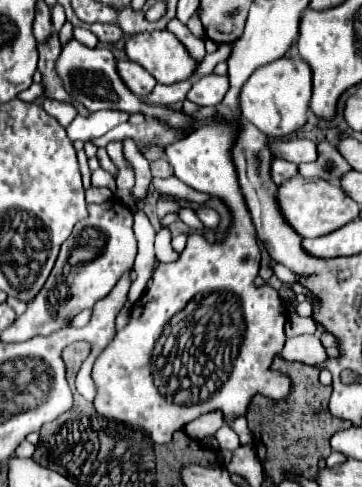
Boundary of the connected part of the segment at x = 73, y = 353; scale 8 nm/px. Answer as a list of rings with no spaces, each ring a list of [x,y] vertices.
[[[78,341],[78,343],[72,343],[64,349],[62,353],[62,359],[66,361],[66,375],[68,375],[68,381],[70,381],[70,387],[74,387],[74,379],[76,379],[76,373],[80,369],[80,365],[84,363],[84,359],[88,357],[90,353],[90,343],[86,341]]]

